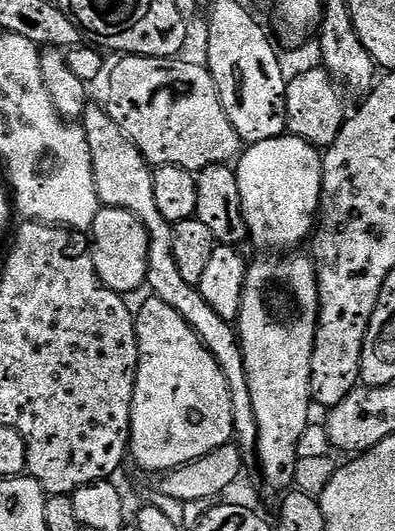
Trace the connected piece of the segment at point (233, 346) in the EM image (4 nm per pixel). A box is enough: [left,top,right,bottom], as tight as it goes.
[82,104,258,455]

